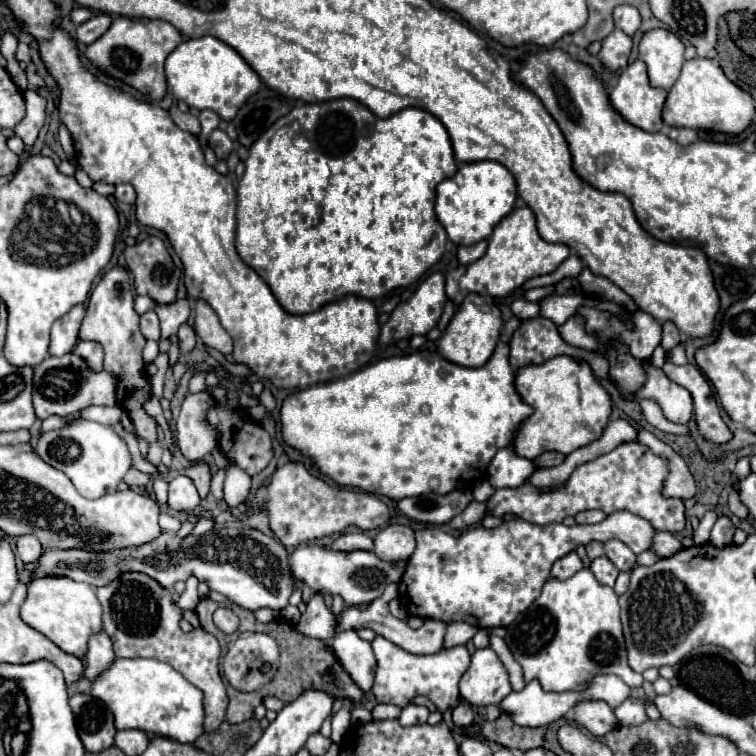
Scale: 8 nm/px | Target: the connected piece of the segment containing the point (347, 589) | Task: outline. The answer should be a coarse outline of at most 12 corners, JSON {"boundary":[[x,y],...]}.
{"boundary":[[297,547],[297,581],[367,605],[407,563],[373,551]]}

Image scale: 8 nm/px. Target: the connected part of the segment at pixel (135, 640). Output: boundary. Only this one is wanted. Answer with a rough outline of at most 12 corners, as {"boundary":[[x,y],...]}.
{"boundary":[[149,575],[97,587],[117,657],[153,657],[203,691],[205,733],[225,719],[219,643],[183,633]]}

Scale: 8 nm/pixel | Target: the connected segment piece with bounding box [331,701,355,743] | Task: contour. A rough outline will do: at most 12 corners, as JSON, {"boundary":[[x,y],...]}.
{"boundary":[[345,705],[333,715],[331,741],[341,743],[351,727],[351,709]]}

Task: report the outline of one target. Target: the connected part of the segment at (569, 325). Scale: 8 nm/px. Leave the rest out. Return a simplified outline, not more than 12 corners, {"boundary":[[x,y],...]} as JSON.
{"boundary":[[579,315],[559,327],[563,339],[575,347],[597,349],[593,335],[585,333]]}

